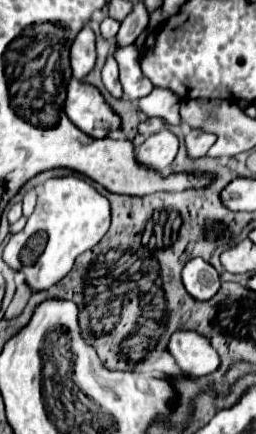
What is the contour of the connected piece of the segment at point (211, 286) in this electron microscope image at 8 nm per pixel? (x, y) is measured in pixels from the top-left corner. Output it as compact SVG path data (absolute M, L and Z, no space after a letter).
M200 257L190 259L186 263L186 267L182 271L182 281L184 281L186 291L198 301L210 299L220 289L218 271Z

